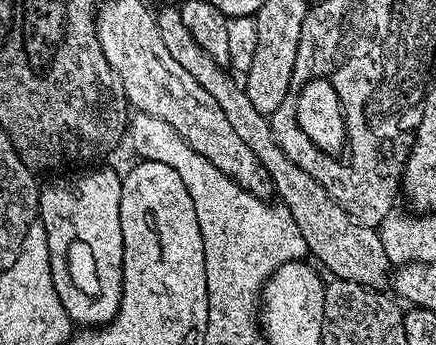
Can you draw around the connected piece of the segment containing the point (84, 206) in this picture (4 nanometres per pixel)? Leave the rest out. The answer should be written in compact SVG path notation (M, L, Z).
M89 167L72 175L61 175L39 193L39 224L47 231L47 247L51 263L58 270L69 268L73 289L85 301L65 301L70 318L81 325L104 327L117 316L123 291L123 231L119 223L119 199L121 198L122 174L113 169Z

